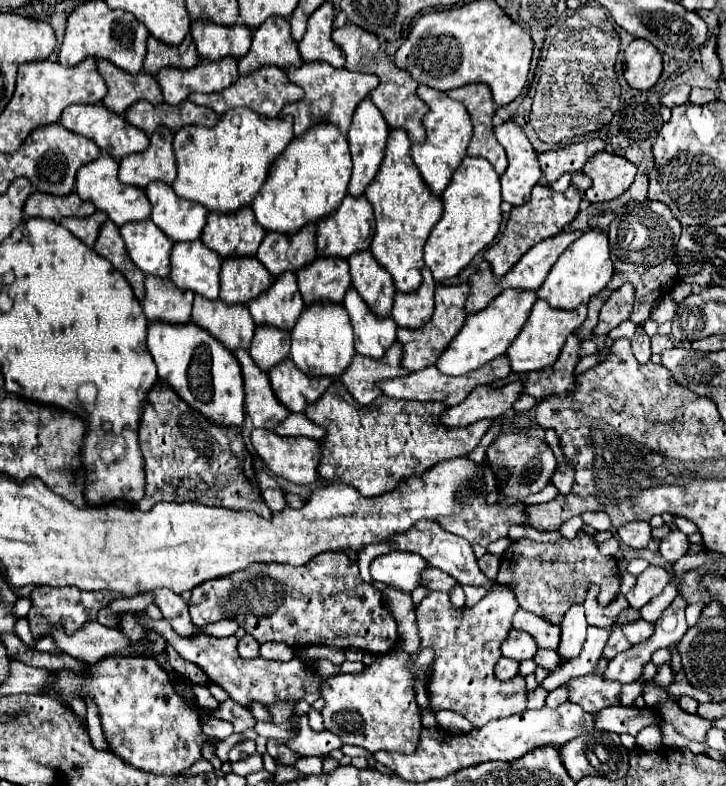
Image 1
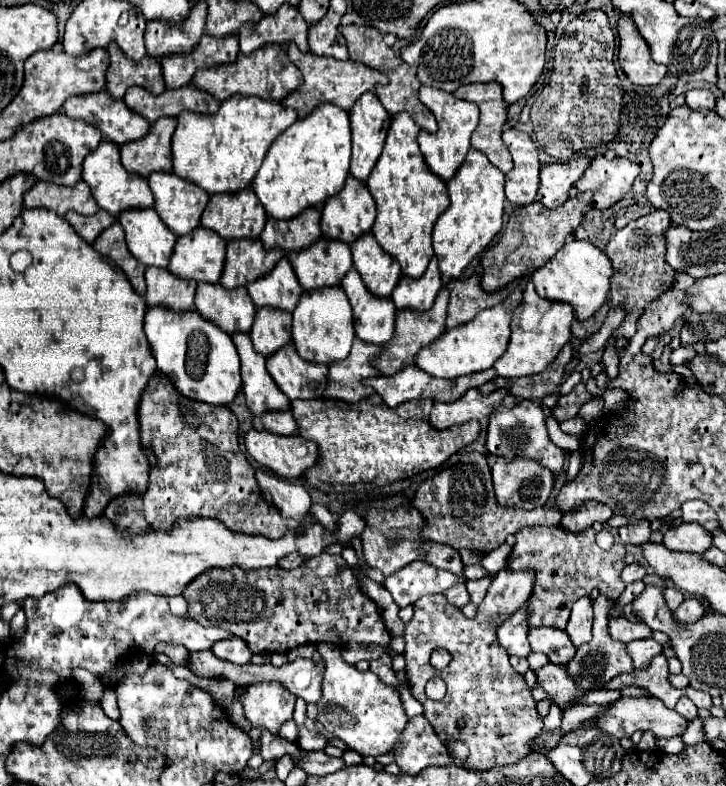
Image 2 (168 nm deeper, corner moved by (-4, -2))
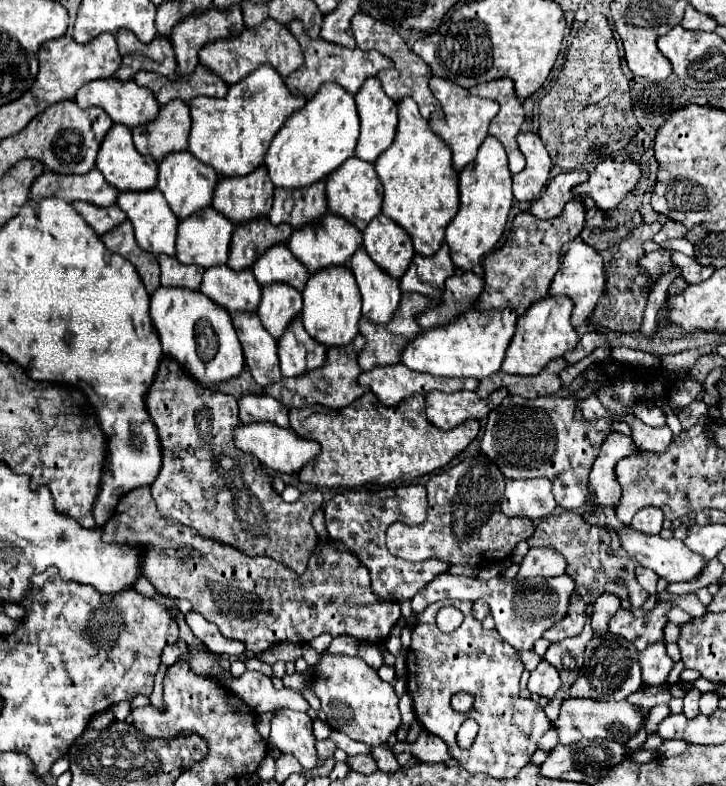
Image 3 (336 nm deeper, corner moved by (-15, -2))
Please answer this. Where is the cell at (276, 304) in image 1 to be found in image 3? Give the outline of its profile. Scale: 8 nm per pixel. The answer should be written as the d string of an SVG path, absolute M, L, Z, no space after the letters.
M271 249L271 253L265 253L259 257L259 261L255 261L255 269L251 271L261 287L287 283L297 291L303 291L309 279L307 269L303 269L303 263L299 259L291 257L289 249Z

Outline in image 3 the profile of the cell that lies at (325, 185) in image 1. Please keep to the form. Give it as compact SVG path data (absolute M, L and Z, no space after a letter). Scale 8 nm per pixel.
M335 83L321 85L315 99L291 115L283 129L275 135L267 157L265 167L275 187L299 189L309 187L317 181L327 179L335 169L339 169L347 159L355 155L355 143L359 137L359 115L353 95L341 89Z

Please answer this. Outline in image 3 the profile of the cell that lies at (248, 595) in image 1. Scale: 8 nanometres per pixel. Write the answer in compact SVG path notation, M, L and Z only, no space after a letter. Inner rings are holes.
M149 487L133 489L131 493L121 497L115 515L107 521L107 525L103 525L103 541L149 545L147 561L143 561L143 571L147 573L147 579L155 585L155 589L161 591L165 597L191 601L193 611L215 623L225 637L245 643L245 647L253 653L263 653L273 645L285 641L309 643L321 633L329 633L331 637L349 635L357 641L381 643L389 637L391 627L401 617L399 603L379 601L375 597L367 567L361 565L355 555L339 553L335 549L323 549L319 555L311 555L307 571L303 575L297 575L281 563L275 563L271 557L249 557L235 547L199 537L199 533L195 533L195 529L191 527L177 525L177 521L161 517ZM187 553L191 553L191 561L181 559L183 555L187 557Z

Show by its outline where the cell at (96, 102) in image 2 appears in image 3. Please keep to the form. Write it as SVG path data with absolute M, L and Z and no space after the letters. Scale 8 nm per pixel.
M111 77L107 81L93 81L93 83L83 85L75 95L75 103L83 109L97 105L113 119L113 123L121 123L129 129L147 125L147 123L155 121L159 115L159 105L155 105L155 97L151 97L151 93L147 93L147 89L139 89L133 81L127 81L127 83L117 81L115 77Z

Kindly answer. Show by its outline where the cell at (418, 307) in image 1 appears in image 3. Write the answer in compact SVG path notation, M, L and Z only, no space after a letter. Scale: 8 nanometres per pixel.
M443 243L433 257L415 255L407 273L399 279L403 293L421 293L431 299L439 299L445 289L445 281L455 273L455 265L449 255L449 247Z

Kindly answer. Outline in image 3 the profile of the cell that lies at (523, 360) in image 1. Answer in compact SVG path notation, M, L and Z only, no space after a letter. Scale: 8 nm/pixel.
M547 295L535 301L527 309L527 313L517 319L517 331L515 337L511 339L501 371L511 375L537 375L549 361L563 357L567 351L571 351L579 341L577 331L571 325L571 311L573 301L569 297Z

